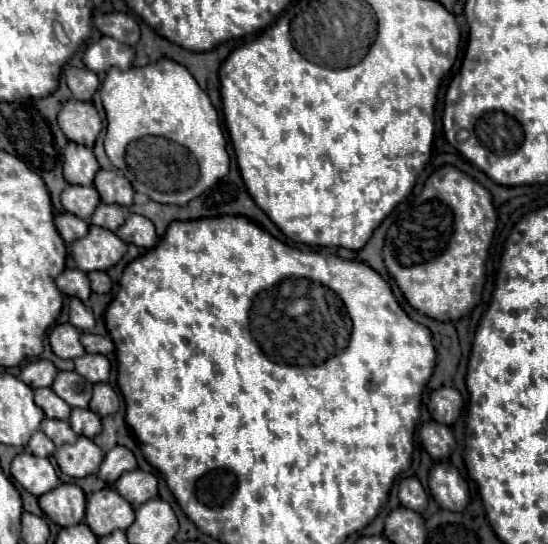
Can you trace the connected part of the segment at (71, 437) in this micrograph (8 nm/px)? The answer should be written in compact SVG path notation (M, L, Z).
M42 420L40 424L40 430L56 444L56 446L62 446L62 444L72 444L78 436L76 432L70 428L68 422L62 422L62 420Z

